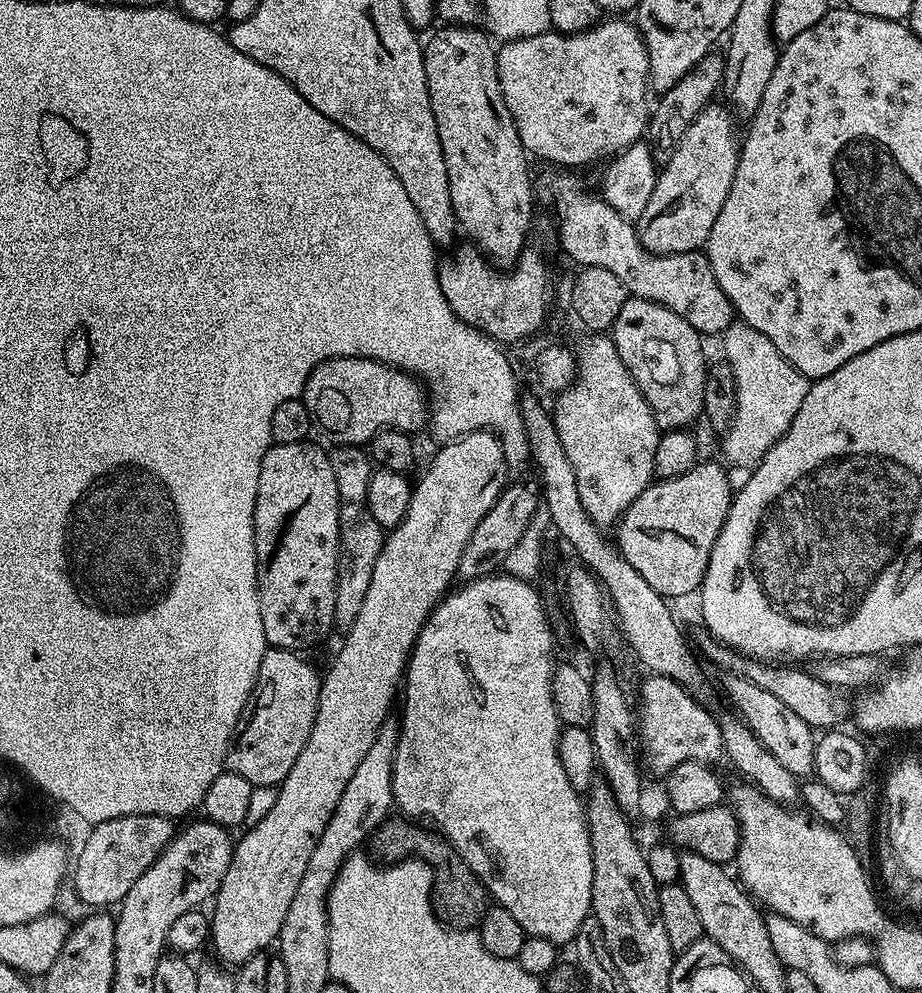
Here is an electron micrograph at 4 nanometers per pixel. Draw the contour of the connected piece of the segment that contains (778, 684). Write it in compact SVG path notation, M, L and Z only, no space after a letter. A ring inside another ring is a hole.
M706 636L702 642L701 655L703 654L718 667L726 670L731 675L744 675L748 681L756 686L775 694L794 714L802 718L814 730L828 730L837 727L846 714L846 704L838 696L840 695L831 685L821 682L813 673L798 670L796 666L786 667L780 664L769 664L763 661L751 660L747 656L733 650L733 648L716 640L712 636Z

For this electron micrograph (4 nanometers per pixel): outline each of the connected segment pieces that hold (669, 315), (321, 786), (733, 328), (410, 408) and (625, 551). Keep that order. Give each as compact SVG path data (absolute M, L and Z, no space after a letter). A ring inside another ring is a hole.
M634 296L618 310L618 318L610 329L610 339L661 429L684 430L692 426L688 424L701 419L706 379L705 341L686 318L674 314L674 310L666 310L666 306L658 306L658 302Z
M471 432L461 436L459 440L453 440L443 445L439 451L440 453L429 462L428 469L421 474L420 481L418 479L415 481L412 497L408 503L408 513L404 516L404 521L387 533L382 550L378 554L378 562L374 562L374 578L370 578L370 586L366 589L366 599L362 601L362 610L358 610L358 618L354 618L354 622L343 633L344 645L341 646L340 653L333 658L328 673L326 671L323 673L318 714L314 718L314 730L310 730L310 738L306 738L306 746L302 746L302 754L298 754L298 762L294 762L294 766L290 766L290 774L286 774L284 781L278 785L278 795L274 806L270 806L270 810L266 810L266 814L259 822L247 829L249 832L241 840L235 841L232 861L222 878L220 889L216 892L214 903L211 905L213 908L210 908L210 946L216 950L219 955L217 957L225 965L239 966L244 964L246 958L263 953L264 947L271 940L273 943L279 937L282 922L286 922L286 910L290 910L290 902L294 902L298 882L302 882L302 874L306 874L306 862L310 862L310 854L314 854L314 846L318 846L318 838L322 838L322 830L326 830L326 826L338 806L338 798L342 798L342 790L346 790L346 782L350 782L350 777L354 774L358 762L362 762L366 750L370 750L374 738L378 738L378 730L382 726L383 720L393 711L392 699L395 696L397 699L398 689L401 687L408 666L408 657L412 654L412 648L416 644L418 634L424 628L424 624L436 609L437 604L453 587L452 580L457 579L458 562L462 558L462 550L466 550L466 542L470 542L470 534L474 534L478 522L482 522L482 518L486 518L486 514L506 487L504 475L509 475L510 469L504 460L504 448L500 445L500 437L495 432Z
M734 322L722 333L723 340L724 356L732 367L730 378L736 384L736 413L732 425L722 436L724 456L729 465L751 469L784 437L786 430L790 430L794 414L798 414L806 399L810 381L778 354L778 346L774 346L766 334L758 334L749 324Z
M336 356L319 364L306 382L302 399L315 427L325 428L340 446L367 445L385 430L416 434L430 420L430 400L425 385L417 377L393 368L391 364L383 364L380 360L367 360L365 356Z
M697 462L690 470L686 470L686 474L678 474L678 478L657 479L649 484L647 490L620 517L615 529L615 543L630 566L634 566L634 570L638 570L638 574L642 574L642 578L646 578L646 582L658 590L658 594L665 598L688 596L691 592L693 595L704 580L714 544L728 517L733 495L732 483L723 467L720 469L716 464Z

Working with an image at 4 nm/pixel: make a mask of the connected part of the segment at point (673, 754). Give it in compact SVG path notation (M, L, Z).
M655 674L645 677L644 685L640 688L644 709L638 712L638 740L642 745L642 760L647 771L649 768L652 772L667 774L671 768L687 760L710 765L715 765L716 760L723 761L726 755L719 719L711 716L692 697L693 693L677 680Z

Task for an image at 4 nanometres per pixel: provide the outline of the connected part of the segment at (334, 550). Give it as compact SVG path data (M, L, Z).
M313 442L303 444L272 444L268 453L262 458L262 466L258 470L258 494L256 495L256 505L254 506L254 546L256 547L256 585L260 595L260 609L262 610L262 630L264 631L265 645L273 648L291 648L293 650L305 650L312 648L315 644L320 644L328 636L328 631L333 631L336 623L336 579L338 578L338 562L340 561L340 495L338 494L338 482L334 478L334 466L332 465L331 455L323 452L318 445Z

